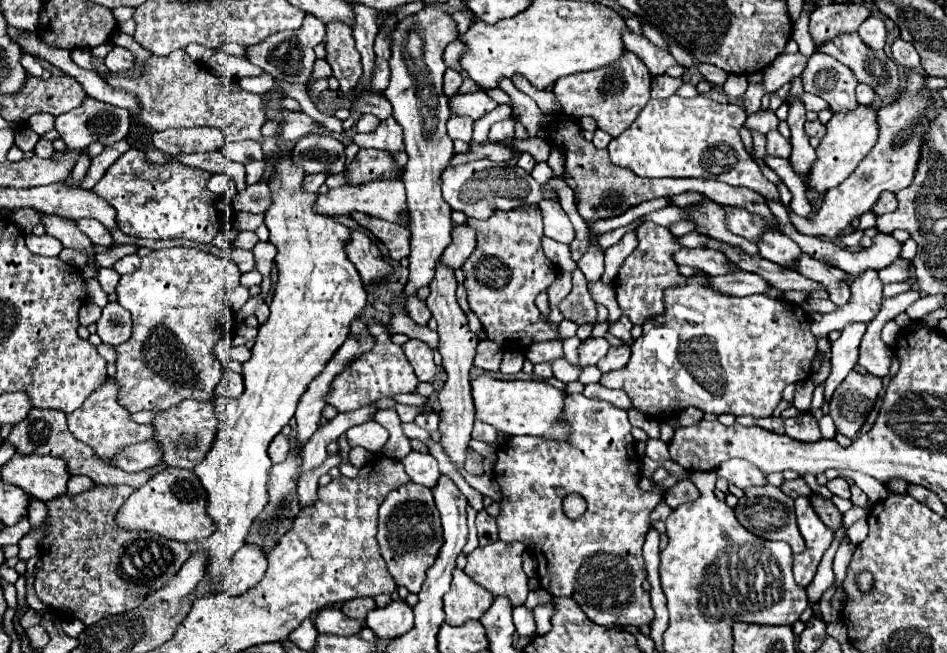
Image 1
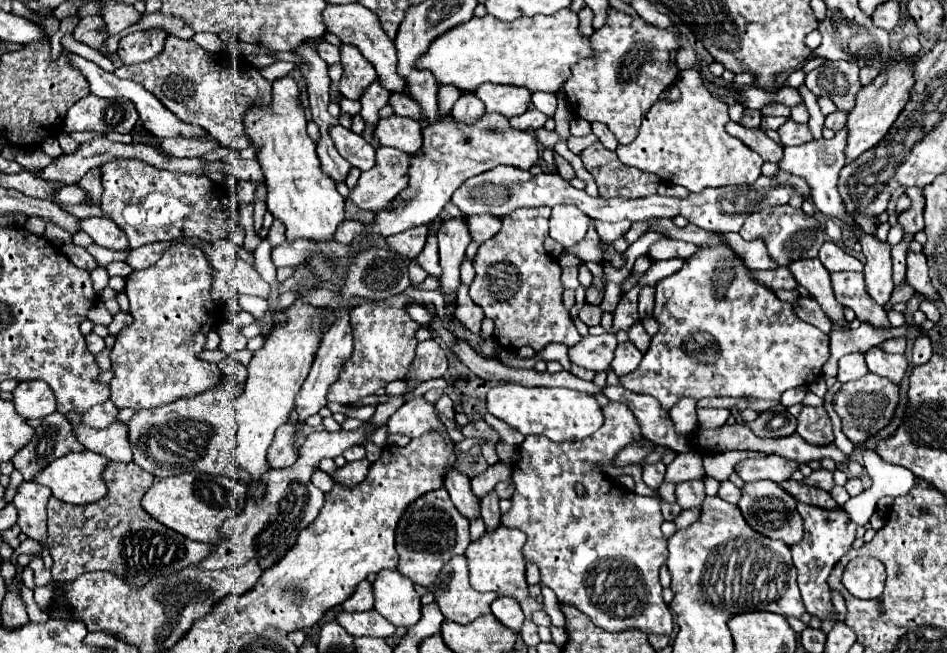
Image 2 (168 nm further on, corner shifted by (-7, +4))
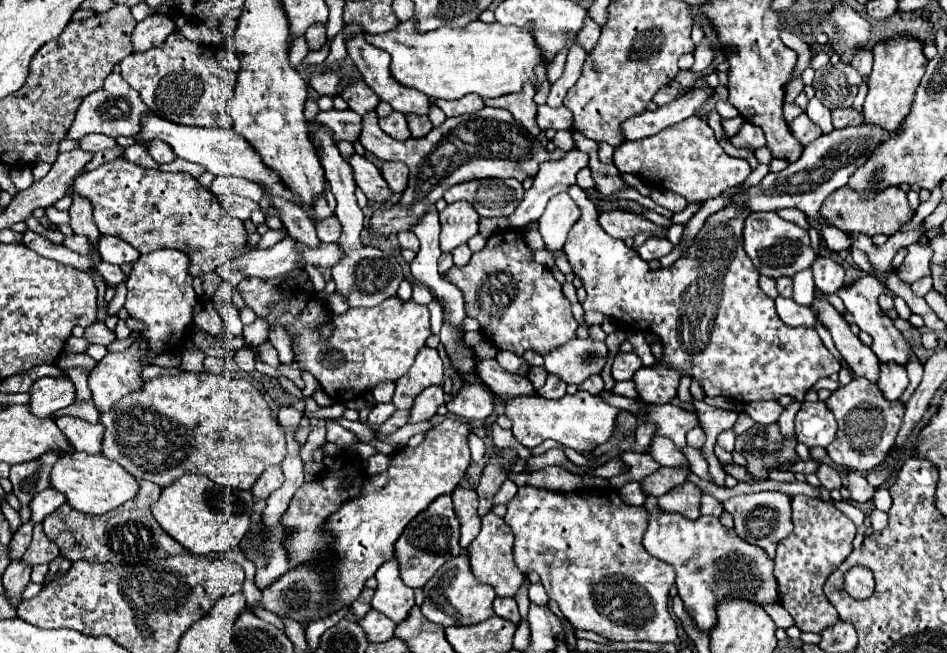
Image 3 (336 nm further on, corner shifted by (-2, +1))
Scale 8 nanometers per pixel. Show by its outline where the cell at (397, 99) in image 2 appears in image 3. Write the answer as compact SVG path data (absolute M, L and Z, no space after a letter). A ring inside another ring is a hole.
M407 115L407 123L409 123L409 129L411 129L411 137L415 137L415 139L425 137L433 129L429 117L425 117L425 115L423 117L419 117L419 115Z

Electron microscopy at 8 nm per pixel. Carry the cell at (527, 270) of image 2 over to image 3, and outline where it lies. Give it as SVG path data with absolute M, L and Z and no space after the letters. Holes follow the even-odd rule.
M517 229L491 235L487 245L473 253L467 265L453 265L445 273L445 279L461 289L467 317L479 321L483 335L493 341L499 351L511 351L521 357L533 349L545 355L575 337L577 321L571 313L569 299L561 293L561 285L551 271L533 261L531 249Z

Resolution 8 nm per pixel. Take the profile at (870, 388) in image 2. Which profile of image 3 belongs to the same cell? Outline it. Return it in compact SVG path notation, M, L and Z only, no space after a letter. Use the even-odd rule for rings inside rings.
M855 377L849 385L843 385L835 393L831 393L831 397L825 403L835 415L837 425L839 425L837 439L827 447L827 455L831 457L831 461L851 471L861 471L861 473L871 471L873 467L883 463L885 455L895 443L905 407L899 401L889 403L881 395L875 383L869 383L859 377Z

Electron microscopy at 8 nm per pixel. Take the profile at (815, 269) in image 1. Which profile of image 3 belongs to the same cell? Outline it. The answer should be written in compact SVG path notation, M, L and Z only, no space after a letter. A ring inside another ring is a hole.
M865 275L861 277L859 281L855 281L851 287L841 287L837 291L837 295L843 299L845 307L853 313L855 317L855 325L861 329L861 331L867 331L871 337L873 337L873 353L879 357L881 363L899 363L899 365L907 365L907 361L915 355L913 347L905 341L905 337L895 329L893 321L881 311L881 307L877 305L877 297L879 295L895 295L893 291L885 291L885 287L881 287L881 283L877 283L877 279L873 279L871 275Z

